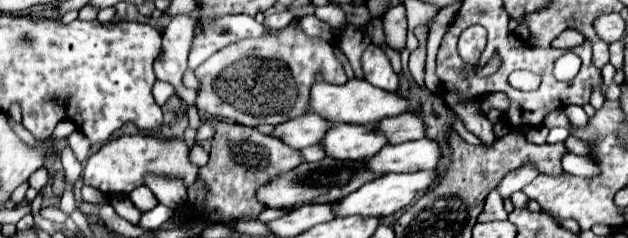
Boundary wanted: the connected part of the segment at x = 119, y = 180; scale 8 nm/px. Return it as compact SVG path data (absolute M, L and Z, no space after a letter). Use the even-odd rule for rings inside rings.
M123 135L105 143L97 153L87 159L85 165L85 185L99 189L103 195L127 195L135 187L143 185L145 173L155 173L159 177L181 179L189 189L197 179L197 167L189 163L189 147L177 137L157 137L157 135Z

